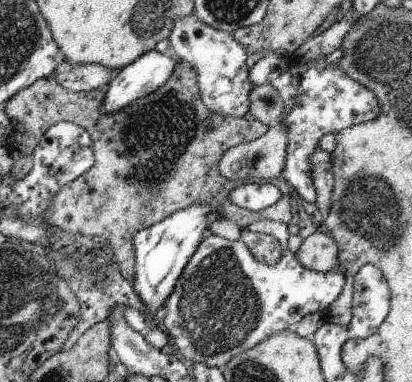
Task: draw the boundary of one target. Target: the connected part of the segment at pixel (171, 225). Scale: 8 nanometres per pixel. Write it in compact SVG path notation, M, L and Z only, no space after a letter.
M192 205L175 212L167 219L140 231L134 238L135 276L133 287L142 304L152 316L146 316L150 325L155 324L167 300L175 292L176 283L184 272L192 255L208 234L208 225L216 217L212 216L209 205Z

